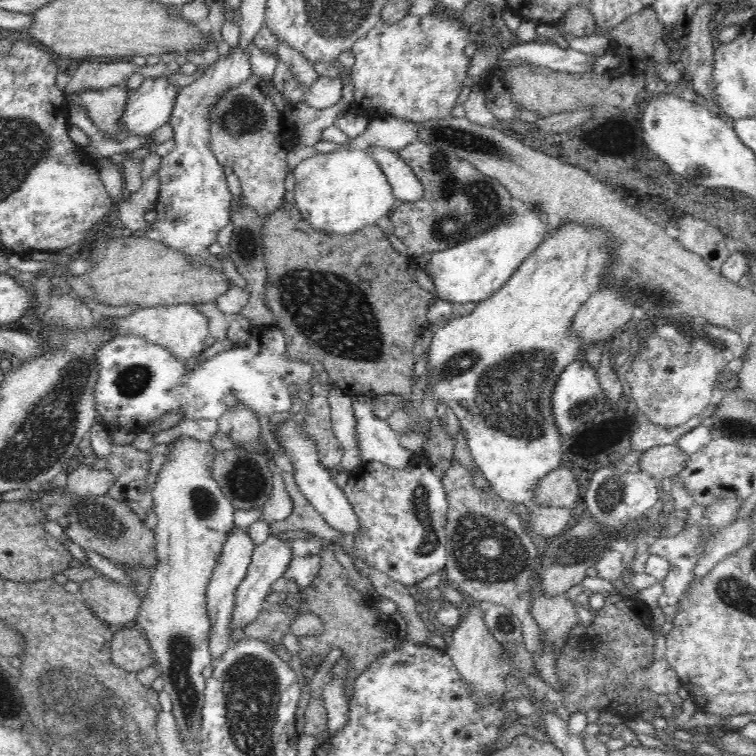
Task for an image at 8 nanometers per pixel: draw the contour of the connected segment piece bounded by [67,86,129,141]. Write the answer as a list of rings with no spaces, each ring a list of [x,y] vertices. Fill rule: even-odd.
[[[110,86],[104,90],[84,90],[68,95],[67,102],[83,106],[86,114],[100,130],[112,139],[120,141],[127,137],[121,130],[119,120],[124,114],[128,98],[124,87]]]

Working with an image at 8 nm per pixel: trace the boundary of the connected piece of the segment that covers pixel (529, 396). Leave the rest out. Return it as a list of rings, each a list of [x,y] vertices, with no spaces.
[[[580,222],[562,224],[556,229],[554,234],[550,234],[540,243],[540,246],[512,274],[510,280],[504,284],[504,287],[494,293],[491,298],[480,302],[468,316],[460,318],[451,317],[445,325],[434,329],[434,337],[428,350],[427,370],[430,371],[430,374],[427,374],[427,388],[429,388],[429,393],[437,403],[437,406],[450,407],[457,414],[461,428],[464,430],[466,445],[468,445],[470,453],[472,453],[474,462],[486,477],[491,490],[499,495],[502,500],[524,504],[528,508],[534,506],[535,490],[533,490],[533,486],[543,476],[546,476],[546,474],[560,466],[560,458],[563,454],[561,451],[563,440],[560,437],[560,431],[558,431],[555,425],[551,396],[553,388],[556,386],[556,382],[558,382],[558,376],[561,376],[562,372],[578,359],[580,349],[586,347],[586,343],[570,331],[570,326],[572,326],[572,320],[574,320],[576,312],[582,308],[582,304],[586,303],[586,300],[590,298],[592,293],[600,290],[599,284],[605,279],[605,274],[611,265],[612,257],[609,236],[605,234],[605,230],[593,228],[593,226],[584,226]]]

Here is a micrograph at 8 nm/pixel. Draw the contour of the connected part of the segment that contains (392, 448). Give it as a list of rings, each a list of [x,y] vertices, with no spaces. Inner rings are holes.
[[[364,395],[350,397],[361,465],[378,461],[395,469],[406,468],[413,454],[402,448],[400,435],[388,425],[386,419],[374,415],[371,399]]]

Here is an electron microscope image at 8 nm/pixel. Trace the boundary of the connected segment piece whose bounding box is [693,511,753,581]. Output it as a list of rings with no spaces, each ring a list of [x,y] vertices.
[[[753,511],[750,512],[748,518],[734,521],[732,524],[721,528],[705,546],[703,555],[698,559],[697,565],[694,565],[693,581],[696,578],[706,578],[708,572],[712,572],[712,568],[724,560],[726,556],[730,556],[732,552],[737,552],[748,544],[749,536],[751,535],[751,516]]]

